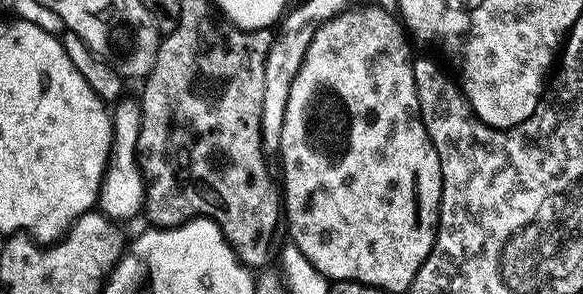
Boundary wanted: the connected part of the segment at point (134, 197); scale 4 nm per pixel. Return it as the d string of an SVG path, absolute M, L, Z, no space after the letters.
M123 96L111 108L112 115L112 148L109 151L108 164L105 167L104 180L100 186L98 209L101 214L114 222L122 222L138 216L144 209L144 180L141 167L137 161L139 130L142 124L140 101Z

